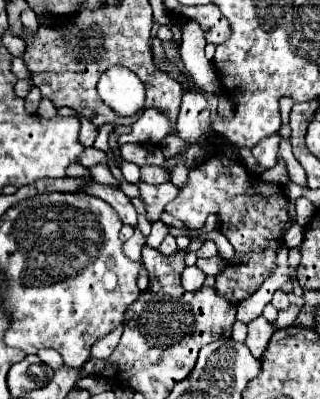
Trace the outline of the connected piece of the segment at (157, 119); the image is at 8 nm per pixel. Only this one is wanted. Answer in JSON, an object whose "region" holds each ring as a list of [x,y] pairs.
{"region":[[[151,107],[151,109],[145,109],[143,115],[133,123],[133,131],[131,133],[123,133],[119,137],[119,145],[125,145],[125,143],[151,143],[151,145],[157,145],[165,139],[165,135],[169,135],[169,121],[165,119],[165,115]]]}

